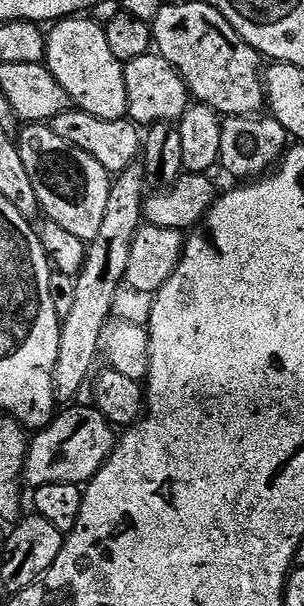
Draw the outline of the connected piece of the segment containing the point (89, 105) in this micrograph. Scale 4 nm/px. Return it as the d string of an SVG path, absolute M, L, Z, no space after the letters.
M67 18L57 21L51 28L54 29L49 29L46 37L44 63L56 78L56 82L60 82L60 86L64 86L64 90L70 95L71 105L96 118L123 119L128 113L128 90L124 82L126 69L123 61L118 60L116 54L112 54L112 46L108 46L105 27L93 18Z

